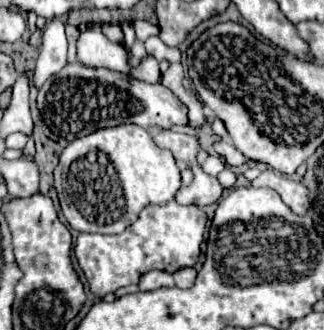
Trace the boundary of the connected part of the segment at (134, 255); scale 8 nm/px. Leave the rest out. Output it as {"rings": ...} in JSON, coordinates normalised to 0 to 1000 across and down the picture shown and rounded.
{"rings":[[[546,609],[454,621],[429,645],[429,664],[367,712],[250,706],[231,736],[231,773],[281,882],[299,900],[324,900],[330,888],[355,888],[367,870],[429,858],[429,839],[454,821],[491,815],[540,827],[559,809],[602,809],[620,767],[633,682],[639,652],[608,621],[552,621]]]}

